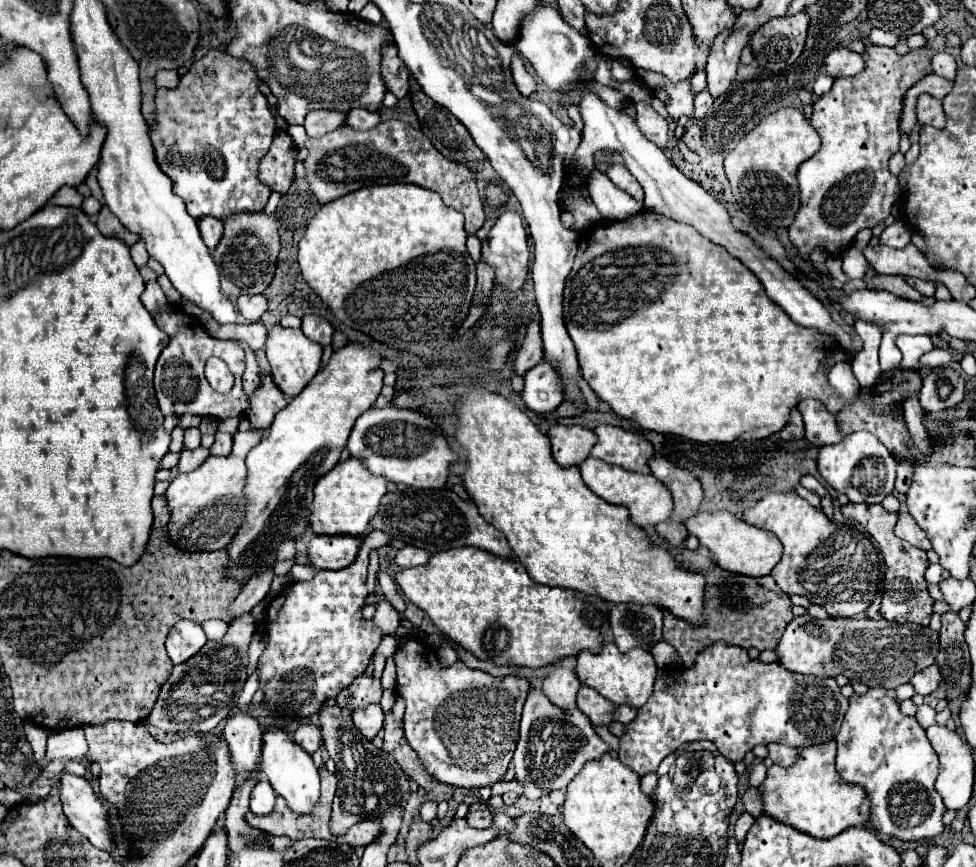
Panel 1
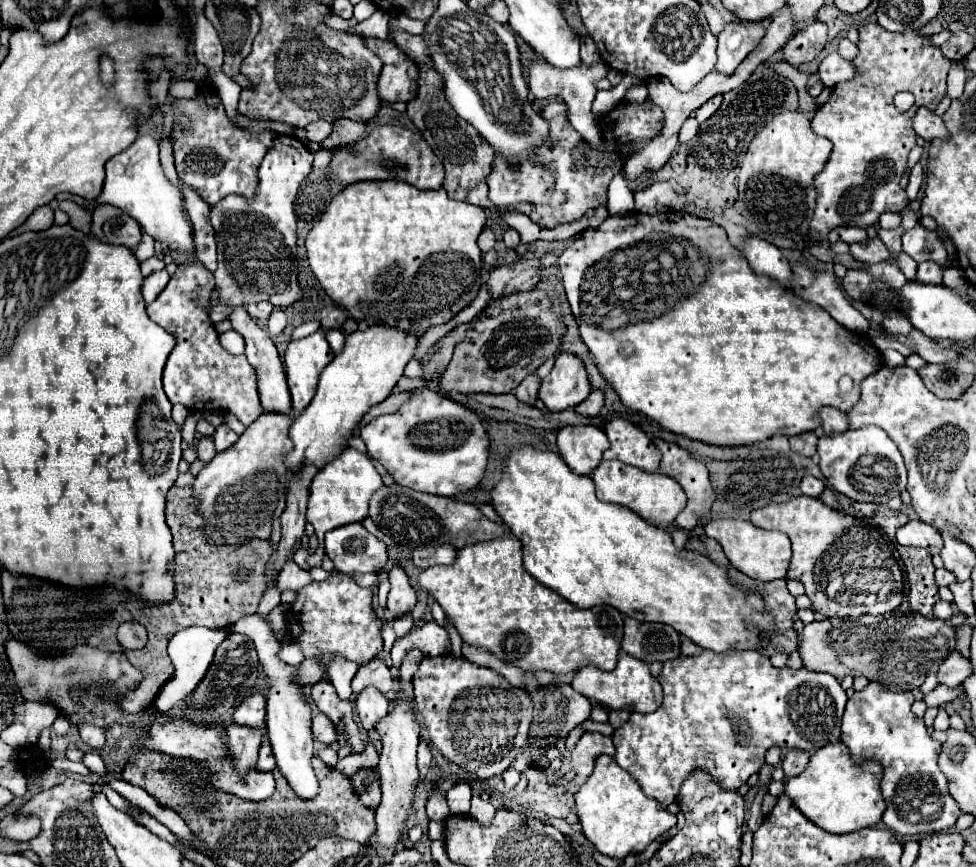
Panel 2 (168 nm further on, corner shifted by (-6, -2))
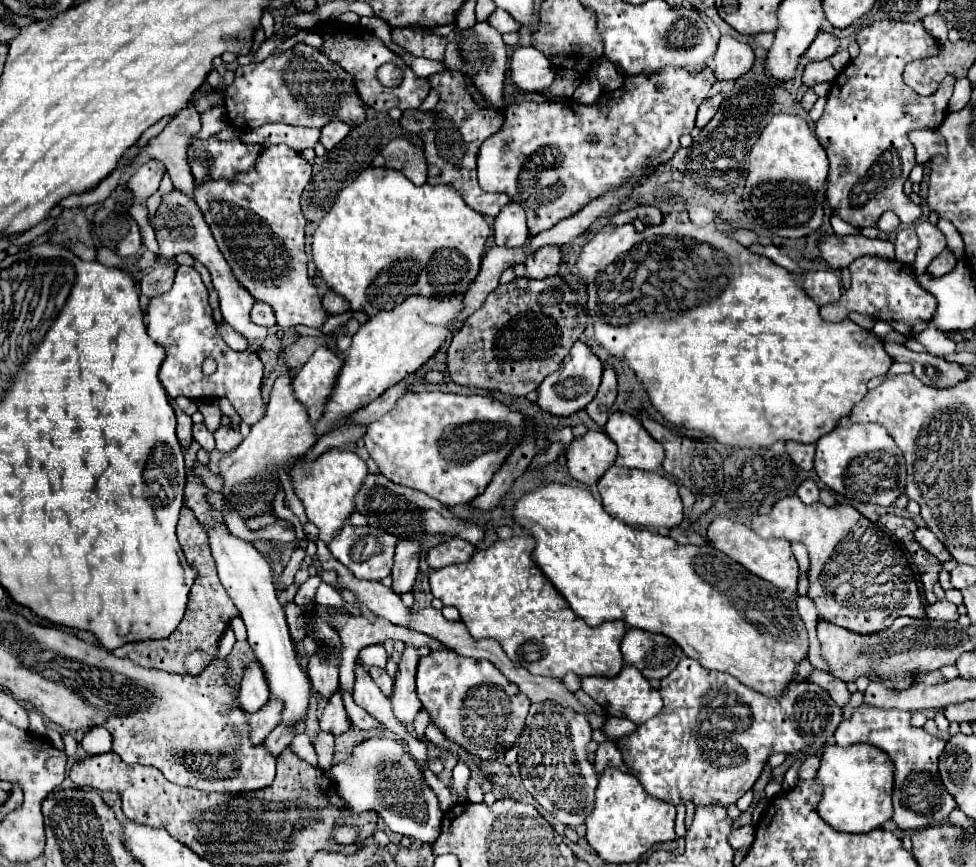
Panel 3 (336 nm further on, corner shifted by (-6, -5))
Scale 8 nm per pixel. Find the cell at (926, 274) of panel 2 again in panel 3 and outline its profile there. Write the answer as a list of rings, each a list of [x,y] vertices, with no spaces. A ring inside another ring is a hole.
[[[946,248],[940,256],[936,256],[932,262],[930,262],[930,266],[928,266],[928,274],[930,276],[934,276],[934,278],[938,278],[938,276],[944,276],[944,274],[948,274],[948,272],[952,272],[956,268],[956,258],[954,258],[954,254],[950,252],[950,248]]]

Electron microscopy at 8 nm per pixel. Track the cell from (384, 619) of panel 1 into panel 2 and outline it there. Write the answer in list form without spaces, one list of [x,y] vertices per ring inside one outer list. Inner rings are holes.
[[[396,565],[392,567],[388,575],[390,575],[390,585],[392,585],[390,595],[388,595],[388,611],[394,617],[412,611],[416,605],[416,589],[410,585],[406,571],[400,565]]]

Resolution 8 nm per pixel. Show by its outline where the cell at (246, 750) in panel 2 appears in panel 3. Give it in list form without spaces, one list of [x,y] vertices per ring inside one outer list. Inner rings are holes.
[[[270,698],[270,702],[266,706],[262,706],[256,714],[250,716],[250,738],[252,744],[262,744],[264,738],[272,732],[272,728],[280,722],[280,708],[282,704],[276,702],[274,698]]]

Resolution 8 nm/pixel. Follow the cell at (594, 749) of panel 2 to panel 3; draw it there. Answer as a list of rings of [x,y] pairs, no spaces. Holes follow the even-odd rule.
[[[606,740],[598,746],[596,750],[596,758],[594,758],[594,770],[596,772],[602,772],[606,766],[624,766],[622,762],[622,756],[620,756],[620,750],[616,748],[616,744],[612,740]]]

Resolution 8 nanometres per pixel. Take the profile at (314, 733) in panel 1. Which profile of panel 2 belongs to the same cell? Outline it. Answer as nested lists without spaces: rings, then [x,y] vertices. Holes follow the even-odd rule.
[[[320,713],[312,719],[312,731],[314,731],[314,737],[318,741],[322,741],[324,745],[330,745],[336,741],[336,727],[324,713]]]

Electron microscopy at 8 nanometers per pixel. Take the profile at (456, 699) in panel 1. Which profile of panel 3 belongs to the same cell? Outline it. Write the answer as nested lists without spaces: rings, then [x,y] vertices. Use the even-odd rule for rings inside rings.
[[[448,650],[430,652],[428,656],[420,658],[420,662],[418,662],[416,686],[418,686],[418,698],[422,702],[422,708],[430,714],[432,722],[440,728],[440,732],[450,742],[462,746],[470,754],[476,754],[480,760],[504,758],[504,752],[510,750],[522,734],[524,720],[526,720],[528,708],[530,708],[528,696],[524,696],[516,684],[508,682],[504,678],[504,674],[488,660],[464,658],[452,650],[450,652]]]

